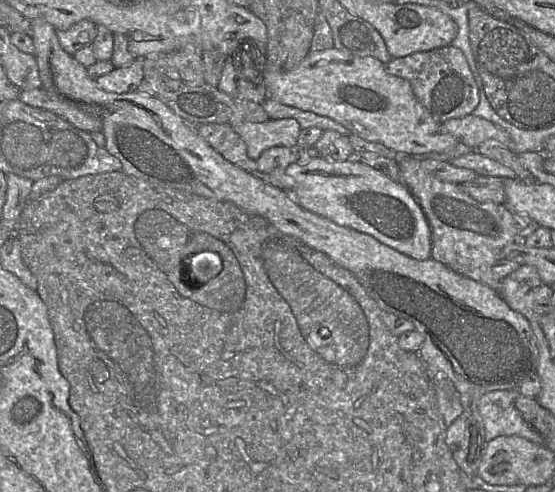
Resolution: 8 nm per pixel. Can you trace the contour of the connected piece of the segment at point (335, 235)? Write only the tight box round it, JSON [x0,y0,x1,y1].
[30,18,539,476]

